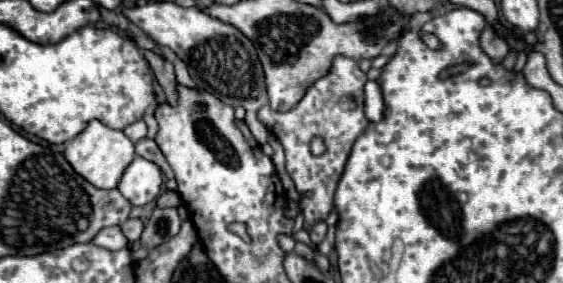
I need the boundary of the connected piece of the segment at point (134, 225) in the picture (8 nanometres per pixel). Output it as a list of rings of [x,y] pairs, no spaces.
[[[128,218],[128,220],[122,224],[122,230],[124,230],[124,234],[126,234],[126,238],[128,238],[130,242],[136,242],[136,240],[140,238],[142,228],[144,228],[144,224],[142,224],[140,218]]]

